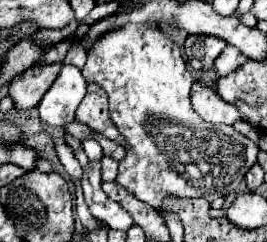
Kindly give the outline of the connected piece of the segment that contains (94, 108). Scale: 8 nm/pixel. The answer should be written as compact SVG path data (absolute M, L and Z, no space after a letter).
M89 84L87 86L87 94L85 94L83 102L79 104L79 108L75 112L75 120L85 124L85 126L89 126L93 132L103 134L105 138L121 144L123 148L129 146L123 140L123 136L119 134L119 130L115 128L115 124L111 124L107 94L97 84Z

